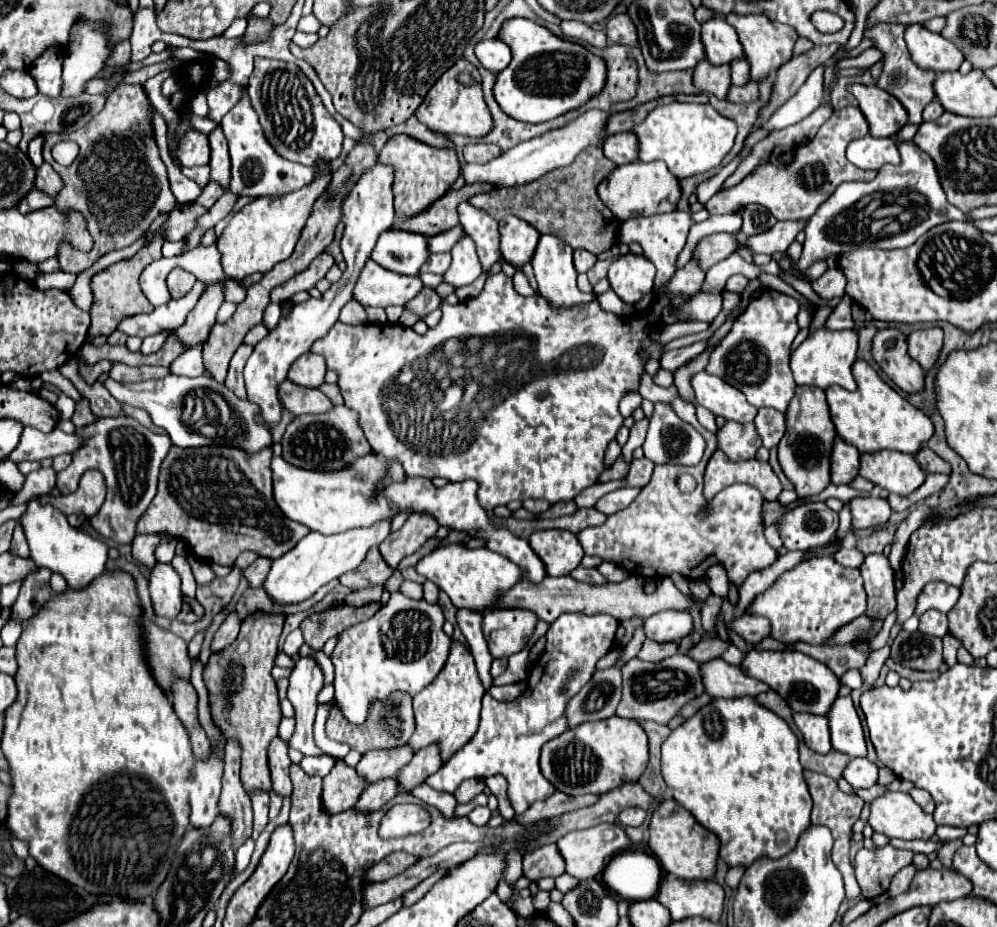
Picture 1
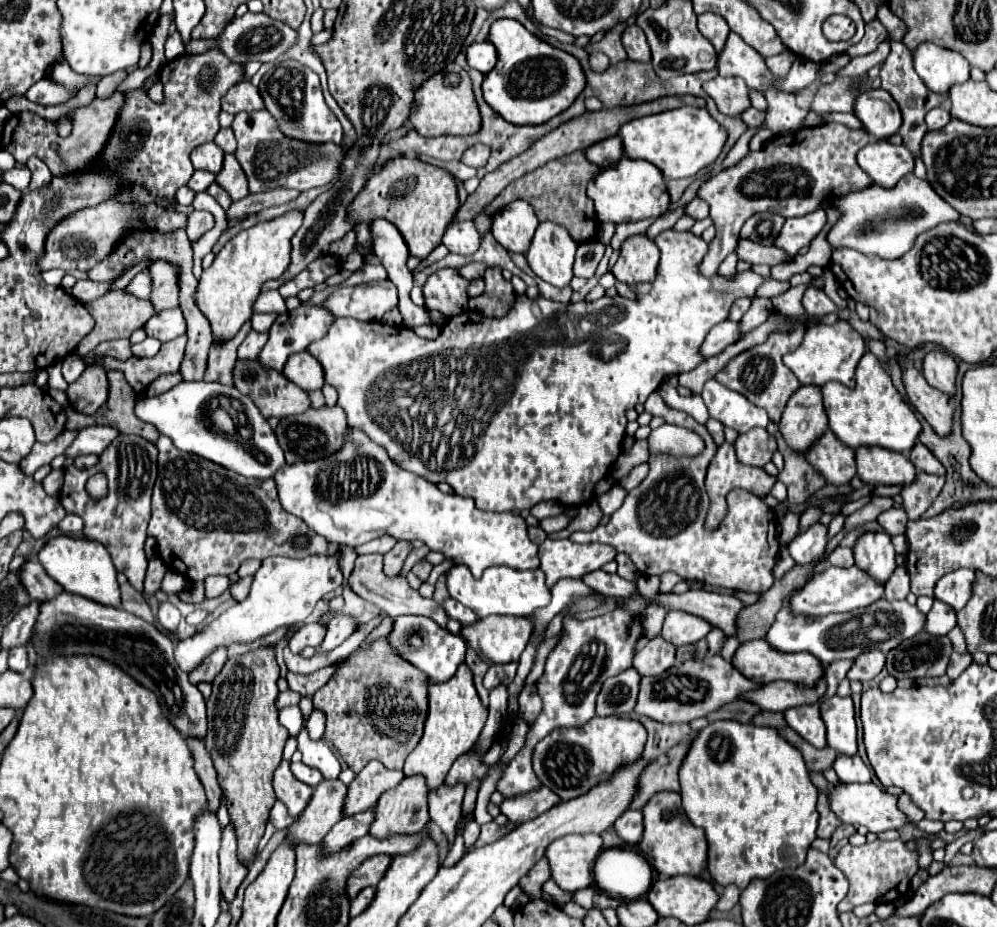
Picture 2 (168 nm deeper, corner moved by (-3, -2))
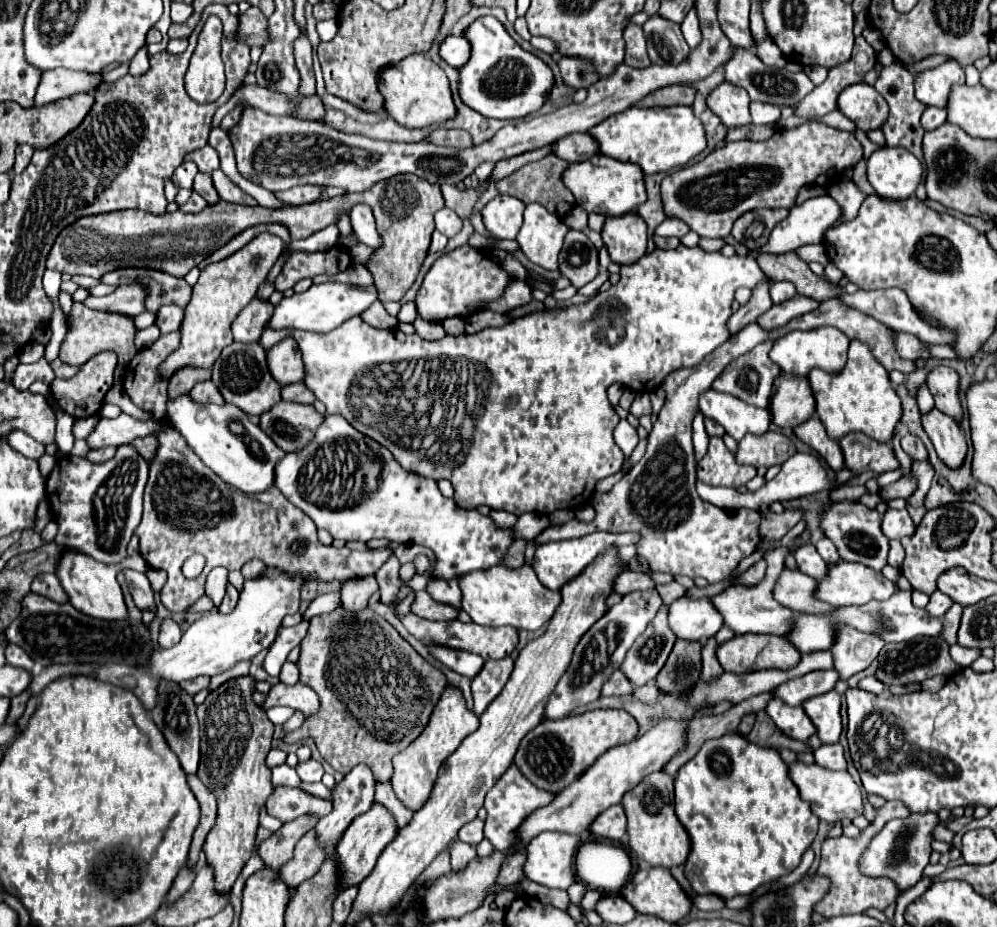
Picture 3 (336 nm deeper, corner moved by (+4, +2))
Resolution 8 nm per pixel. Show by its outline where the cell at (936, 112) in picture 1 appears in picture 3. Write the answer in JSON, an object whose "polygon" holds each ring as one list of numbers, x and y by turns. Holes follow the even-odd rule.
{"polygon":[[929,106,923,116,921,116,921,126,925,130,935,130,937,126,941,126,947,120,947,112,945,108,937,108,937,106]]}

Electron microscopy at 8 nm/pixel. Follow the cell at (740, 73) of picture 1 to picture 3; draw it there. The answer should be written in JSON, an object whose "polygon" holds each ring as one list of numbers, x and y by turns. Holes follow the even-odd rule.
{"polygon":[[751,102,751,116,755,124,775,124,781,118,781,108,779,106,771,106,771,104,763,104,763,102]]}

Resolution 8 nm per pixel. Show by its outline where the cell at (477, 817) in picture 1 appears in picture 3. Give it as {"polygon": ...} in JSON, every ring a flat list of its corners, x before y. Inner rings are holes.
{"polygon":[[455,838,455,840,447,846,447,850,449,850,449,854,451,854,451,868,453,868,453,870,463,870,463,868,477,856,475,848,473,848,471,844,461,842,459,838]]}

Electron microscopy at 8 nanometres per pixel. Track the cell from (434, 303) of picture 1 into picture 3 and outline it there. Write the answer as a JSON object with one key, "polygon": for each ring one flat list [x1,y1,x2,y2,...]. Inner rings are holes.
{"polygon":[[461,246,453,252,443,254,431,266,415,298,417,312,423,320,445,320,453,316,463,316,467,314,469,306,499,298,505,286,509,284,509,280,511,276,503,272,503,268,495,264,487,252,471,248,471,246]]}

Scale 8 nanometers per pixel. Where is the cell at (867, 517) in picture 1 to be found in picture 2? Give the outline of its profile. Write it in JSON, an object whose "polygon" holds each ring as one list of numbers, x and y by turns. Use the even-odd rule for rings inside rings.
{"polygon":[[890,508,886,512,882,512,878,516,878,524,890,534,890,536,898,536,906,532,906,524,908,524,908,516,904,512,904,508]]}

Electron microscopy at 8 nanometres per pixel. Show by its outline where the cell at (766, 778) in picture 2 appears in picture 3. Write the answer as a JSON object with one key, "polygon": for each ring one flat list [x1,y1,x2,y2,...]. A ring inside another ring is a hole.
{"polygon":[[739,732,725,734,723,738,707,740,701,746,699,754,695,754,687,764,681,766,681,770,677,772,677,778,675,778,675,812,677,812,677,818,681,820,681,824,685,826,685,830,689,832,691,844,693,844,691,854,685,862,685,876,689,878,689,882,697,894,719,894,725,900,729,900,737,894,751,894,761,884,777,880,783,874,791,874,799,866,803,852,811,846,813,838,817,836,817,824,819,824,819,820,811,812,811,806,807,806,807,802,803,802,799,798,799,790,793,786,791,776,789,776,789,764,781,758,781,754,775,748,759,748,759,746,755,746,755,742,747,742,747,736,743,736]]}

